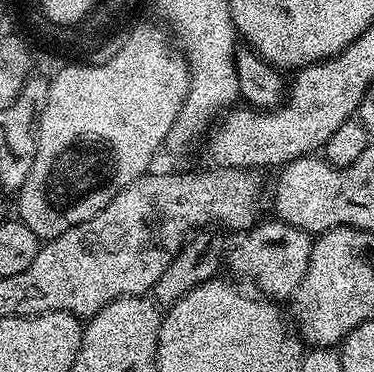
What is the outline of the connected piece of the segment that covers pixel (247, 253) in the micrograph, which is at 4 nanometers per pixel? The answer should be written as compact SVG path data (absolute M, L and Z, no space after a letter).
M262 220L244 234L237 249L237 265L257 284L256 292L269 299L292 298L294 291L307 275L307 263L311 259L314 238L299 227L291 227L285 221Z

